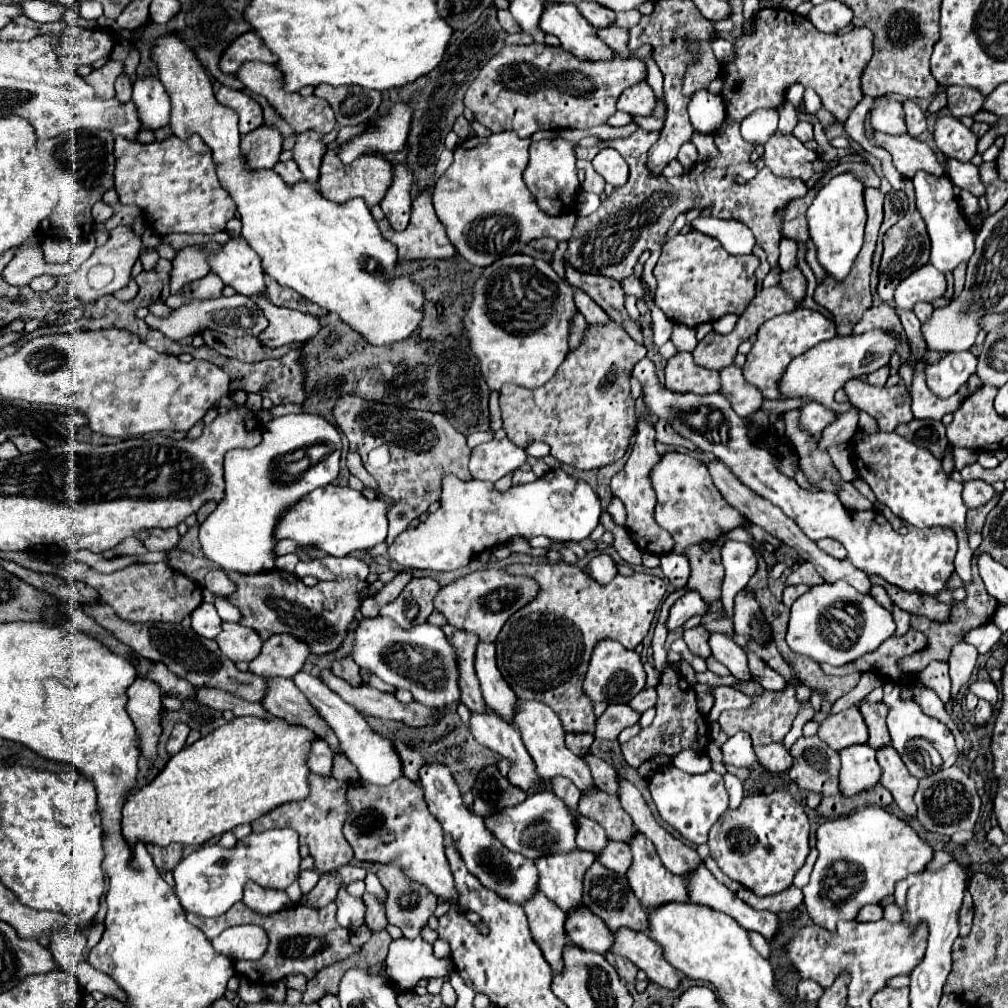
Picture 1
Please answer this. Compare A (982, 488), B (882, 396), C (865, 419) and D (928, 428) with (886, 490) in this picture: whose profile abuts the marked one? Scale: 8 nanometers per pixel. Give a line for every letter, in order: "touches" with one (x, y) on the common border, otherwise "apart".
A: touches (962, 499)
B: touches (886, 431)
C: touches (867, 431)
D: touches (918, 445)

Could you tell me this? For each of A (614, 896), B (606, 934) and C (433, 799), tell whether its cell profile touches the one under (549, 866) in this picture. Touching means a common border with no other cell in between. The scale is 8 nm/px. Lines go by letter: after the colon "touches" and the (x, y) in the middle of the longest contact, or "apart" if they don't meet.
A: touches (583, 882)
B: touches (575, 909)
C: touches (537, 873)

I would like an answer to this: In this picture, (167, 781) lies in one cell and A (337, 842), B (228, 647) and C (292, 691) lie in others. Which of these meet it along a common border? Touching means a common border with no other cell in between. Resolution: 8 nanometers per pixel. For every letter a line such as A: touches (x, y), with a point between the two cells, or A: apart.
A: touches (287, 801)
B: apart
C: touches (297, 725)

